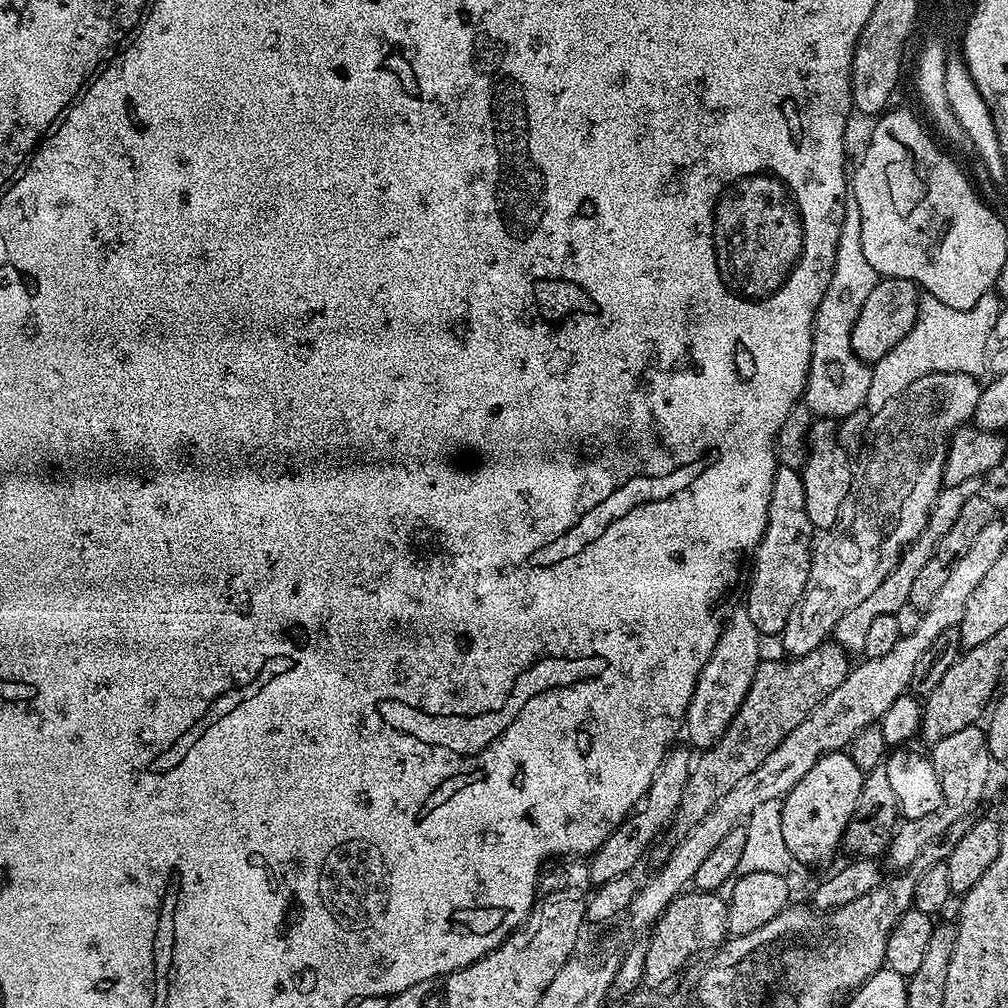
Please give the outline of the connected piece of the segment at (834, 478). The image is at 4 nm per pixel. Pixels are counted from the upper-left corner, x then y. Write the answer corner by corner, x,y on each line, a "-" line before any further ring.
816,418
808,429
808,457
800,472
800,477
806,490
806,514
810,517
813,529
827,530
838,522
842,506
852,489
854,468
853,457
846,450
842,450
842,442
838,442
835,420

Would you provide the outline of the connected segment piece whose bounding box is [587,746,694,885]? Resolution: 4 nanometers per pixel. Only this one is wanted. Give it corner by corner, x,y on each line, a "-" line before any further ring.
673,746
668,749
659,770
654,774
654,782
650,782
650,790
646,790
644,797
636,803
631,814
612,831
610,838
606,838
606,842
602,842
602,846
598,846
598,850
591,853
587,866
593,885
605,884
610,882
610,878
629,875
633,871
632,867
643,856
645,859
649,855
657,841
656,835
663,828
665,831
666,825
676,815
678,802
682,802
682,790
688,781
688,771
694,763
693,753
687,747
680,747

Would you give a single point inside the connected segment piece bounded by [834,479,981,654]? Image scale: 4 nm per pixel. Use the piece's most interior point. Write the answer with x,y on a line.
893,593

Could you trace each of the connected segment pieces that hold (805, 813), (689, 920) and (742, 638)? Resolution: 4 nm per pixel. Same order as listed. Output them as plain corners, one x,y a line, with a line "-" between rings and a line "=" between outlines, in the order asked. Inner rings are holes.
847,751
831,752
818,762
814,762
813,768
806,773
806,778
794,786
782,801
782,838
786,838
786,850
790,850
793,861
800,864
820,864
835,854
836,848
841,847
844,839
844,831
854,814
854,806
858,806
858,794
862,794
862,782
864,773
860,767
852,761
=
685,890
675,896
658,917
646,940
648,953
644,963
644,984
660,988
668,984
695,956
711,953
728,936
728,905
723,895
=
740,610
729,620
727,617
726,623
720,629
716,649
710,654
706,666
702,666
700,677
694,686
694,694
688,703
688,712
684,716
684,728
686,736
688,732
689,740
687,743
693,749
703,750
716,744
718,738
722,738
722,734
730,726
734,714
738,714
762,659
760,643
761,634
754,622
750,622
747,611

